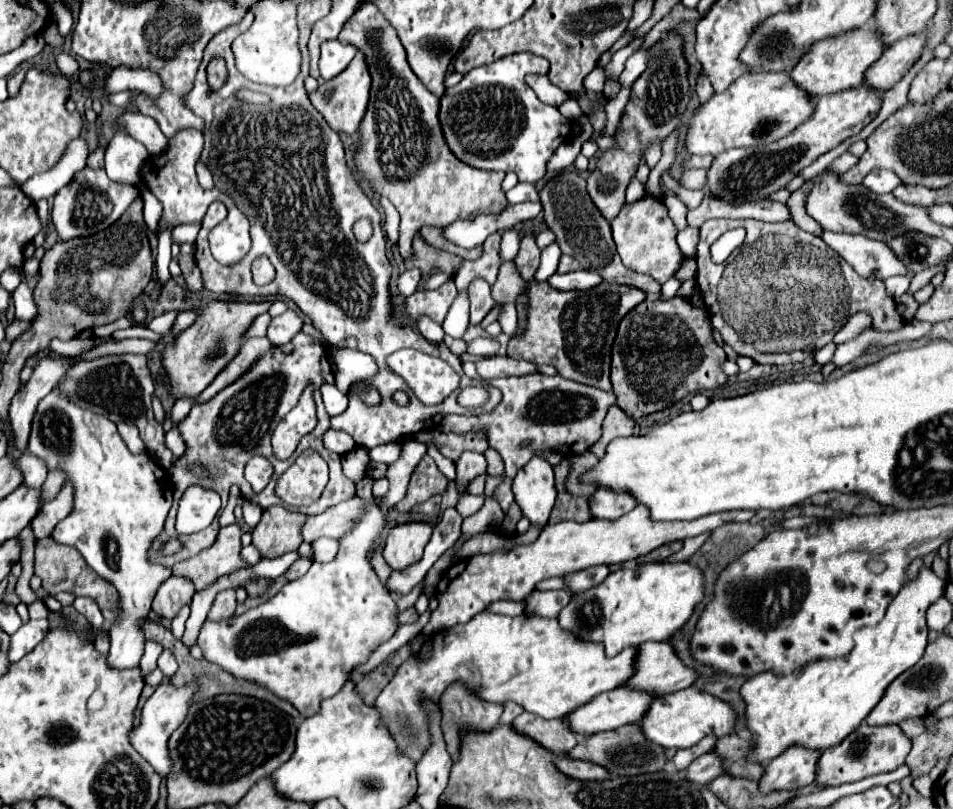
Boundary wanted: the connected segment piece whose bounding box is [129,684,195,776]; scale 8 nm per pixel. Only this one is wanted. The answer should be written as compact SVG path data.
M161 684L155 694L145 702L143 710L141 710L141 724L135 726L129 732L129 742L133 742L133 748L161 774L167 776L167 772L171 770L171 762L169 762L169 750L167 750L167 740L171 736L171 732L185 720L187 710L191 706L191 698L193 698L195 686L189 684L185 688L175 688L173 684Z

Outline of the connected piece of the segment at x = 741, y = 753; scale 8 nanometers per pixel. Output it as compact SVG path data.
M735 734L723 736L717 740L713 754L721 756L723 760L723 770L731 778L749 778L749 780L759 780L763 774L763 768L751 762L745 762L745 754L749 752L749 740L741 740Z

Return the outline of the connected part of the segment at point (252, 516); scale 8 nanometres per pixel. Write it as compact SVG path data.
M243 502L243 518L245 518L245 522L247 522L247 526L253 530L255 528L255 524L259 522L259 518L261 518L261 508L259 506L255 506L255 504L249 504L249 502Z

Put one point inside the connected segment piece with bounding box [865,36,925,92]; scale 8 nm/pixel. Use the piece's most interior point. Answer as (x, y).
(882, 75)

